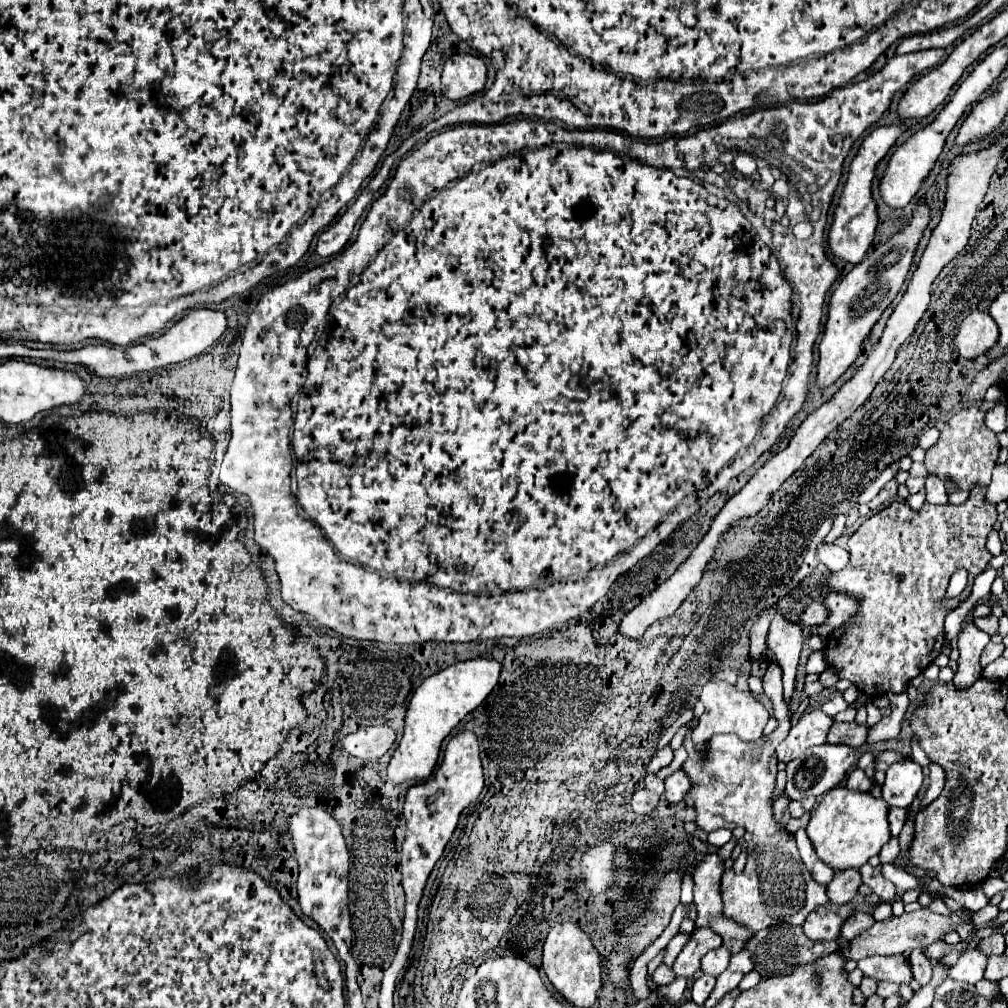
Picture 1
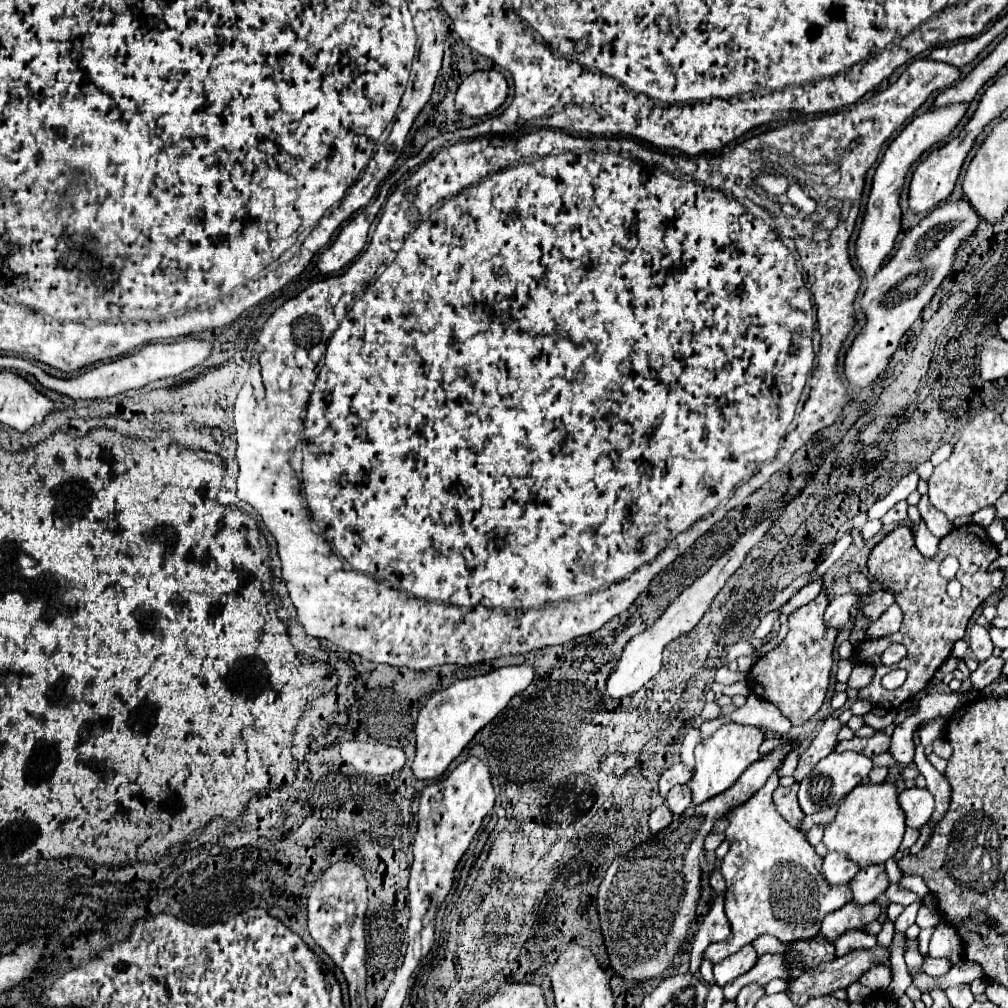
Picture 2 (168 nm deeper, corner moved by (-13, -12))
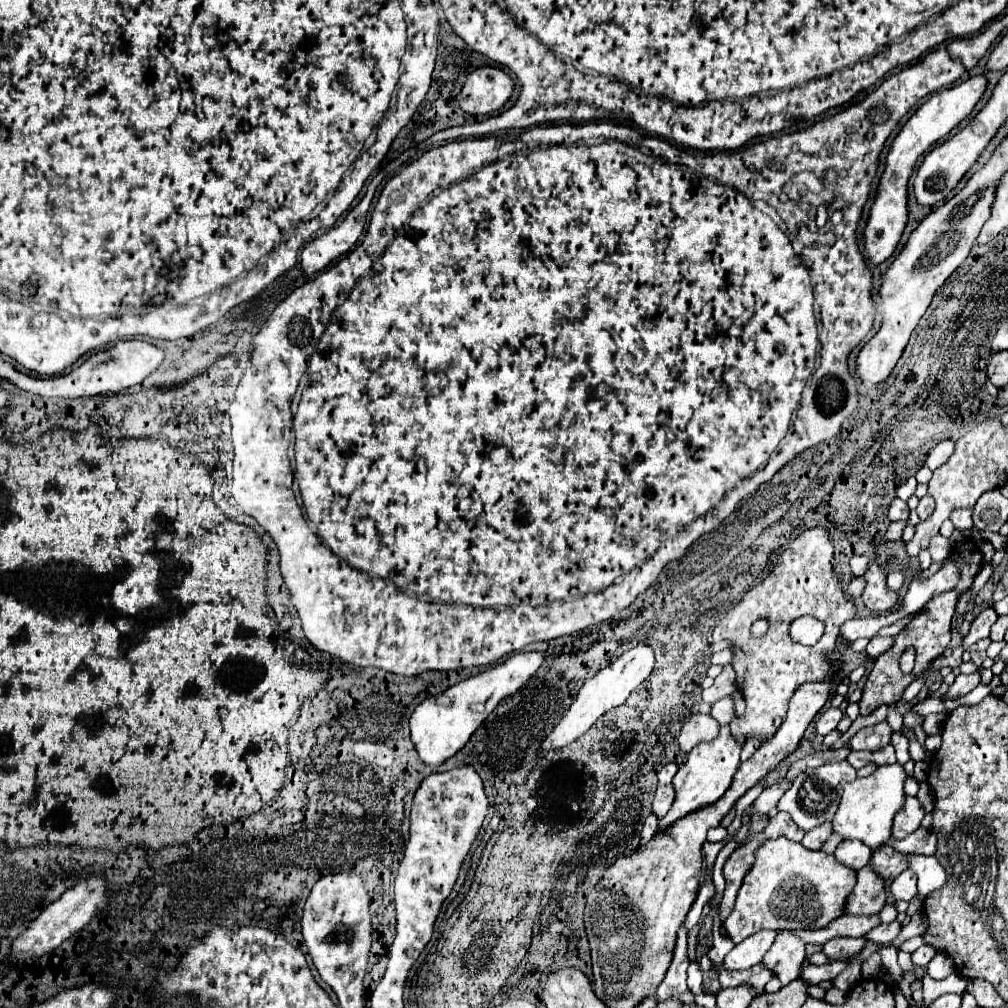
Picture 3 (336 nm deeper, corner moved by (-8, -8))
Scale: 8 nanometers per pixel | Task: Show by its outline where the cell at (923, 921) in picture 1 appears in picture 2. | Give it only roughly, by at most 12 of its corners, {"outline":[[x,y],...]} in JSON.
{"outline":[[856,950],[788,984],[804,1006],[856,982],[890,950]]}

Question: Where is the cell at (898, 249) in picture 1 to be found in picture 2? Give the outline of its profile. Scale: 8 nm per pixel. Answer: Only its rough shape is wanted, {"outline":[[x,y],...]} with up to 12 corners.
{"outline":[[966,198],[902,238],[862,296],[844,376],[866,388],[952,272],[980,218]]}

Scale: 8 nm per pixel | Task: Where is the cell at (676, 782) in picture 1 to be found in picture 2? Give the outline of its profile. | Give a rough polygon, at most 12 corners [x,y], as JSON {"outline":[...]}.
{"outline":[[674,786],[666,796],[666,806],[680,816],[690,806],[690,788]]}

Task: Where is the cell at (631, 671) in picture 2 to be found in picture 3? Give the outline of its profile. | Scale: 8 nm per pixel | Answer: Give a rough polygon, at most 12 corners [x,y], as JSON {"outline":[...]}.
{"outline":[[637,644],[585,680],[543,750],[567,746],[651,674]]}

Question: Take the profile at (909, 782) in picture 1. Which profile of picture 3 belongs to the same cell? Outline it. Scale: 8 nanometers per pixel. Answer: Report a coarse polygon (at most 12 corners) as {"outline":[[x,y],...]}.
{"outline":[[907,796],[893,820],[893,840],[915,832],[925,812]]}

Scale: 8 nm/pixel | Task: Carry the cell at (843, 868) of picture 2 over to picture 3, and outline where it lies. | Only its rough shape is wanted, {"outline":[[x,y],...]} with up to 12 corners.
{"outline":[[843,840],[835,858],[859,870],[871,858],[861,840]]}

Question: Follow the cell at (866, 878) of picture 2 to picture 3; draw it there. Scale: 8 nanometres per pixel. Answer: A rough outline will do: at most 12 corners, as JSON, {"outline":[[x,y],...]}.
{"outline":[[877,848],[869,866],[885,882],[907,870],[907,856]]}

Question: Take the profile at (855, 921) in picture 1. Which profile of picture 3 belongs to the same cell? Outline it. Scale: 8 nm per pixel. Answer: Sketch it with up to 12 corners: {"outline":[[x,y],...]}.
{"outline":[[833,938],[823,952],[833,960],[861,952],[863,938]]}

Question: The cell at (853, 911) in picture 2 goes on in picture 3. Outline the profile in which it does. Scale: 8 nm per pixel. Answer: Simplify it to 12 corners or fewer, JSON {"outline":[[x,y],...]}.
{"outline":[[865,866],[843,914],[879,914],[885,882]]}

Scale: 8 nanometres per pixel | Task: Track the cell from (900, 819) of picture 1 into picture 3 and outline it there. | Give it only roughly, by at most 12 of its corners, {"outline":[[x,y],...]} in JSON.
{"outline":[[915,830],[891,840],[897,852],[931,856],[937,848],[935,830]]}

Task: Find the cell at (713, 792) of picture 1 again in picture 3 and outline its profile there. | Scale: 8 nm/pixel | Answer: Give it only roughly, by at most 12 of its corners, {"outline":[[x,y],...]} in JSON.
{"outline":[[785,836],[765,840],[725,934],[815,930],[857,872]]}

